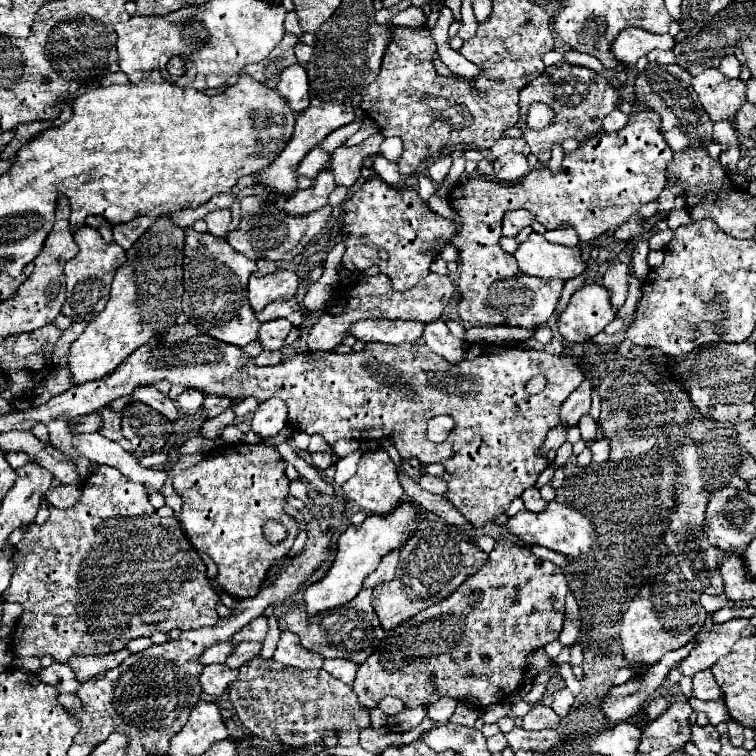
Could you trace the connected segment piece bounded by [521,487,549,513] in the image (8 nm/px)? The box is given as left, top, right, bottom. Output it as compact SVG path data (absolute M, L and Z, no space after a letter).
M537 487L525 491L525 493L521 495L521 499L523 499L525 507L527 507L529 511L533 511L533 513L535 513L535 511L543 511L543 509L547 509L547 505L549 505L549 501L545 501L545 499L539 495L539 489L537 489Z

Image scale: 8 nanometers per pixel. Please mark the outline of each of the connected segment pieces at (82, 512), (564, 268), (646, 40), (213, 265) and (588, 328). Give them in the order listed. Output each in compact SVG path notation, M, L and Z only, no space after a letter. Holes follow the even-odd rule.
M117 471L109 475L107 485L103 483L101 487L107 487L109 493L109 505L111 507L121 507L121 509L97 509L97 507L69 507L69 509L57 509L53 505L49 507L49 519L43 525L37 523L29 523L23 527L23 539L13 547L13 577L11 577L11 585L3 591L3 599L7 601L15 601L23 605L23 615L17 621L13 635L11 635L11 651L17 657L25 657L25 655L35 655L35 657L43 657L43 655L51 655L57 663L67 663L73 655L107 655L107 653L115 653L119 649L125 649L127 643L135 637L149 637L155 631L171 631L171 629L201 629L207 625L215 625L219 615L217 615L217 593L209 587L207 581L207 567L201 561L199 553L189 545L189 539L185 537L181 525L177 519L169 519L165 523L155 523L155 507L149 503L149 493L141 483L125 483L125 477ZM143 515L143 523L125 523L127 517L141 517Z
M531 233L515 251L519 269L525 275L541 279L573 279L583 273L585 263L581 261L579 247L551 245L543 235Z
M639 27L623 29L611 45L611 53L623 65L635 65L639 57L653 49L673 49L673 37L669 33L655 35Z
M193 227L185 229L185 247L183 247L183 283L185 283L185 293L183 293L183 313L189 317L189 323L193 323L201 333L207 333L209 337L215 337L219 341L231 343L245 347L247 343L257 339L259 333L259 321L255 321L253 309L247 303L248 301L247 285L249 277L257 271L255 261L243 257L225 239L217 239L211 233L197 233Z
M587 283L571 295L569 305L565 307L565 311L559 317L559 333L565 341L585 343L593 335L603 331L613 319L615 319L615 309L611 309L607 289L603 289L603 285L599 285L599 283Z

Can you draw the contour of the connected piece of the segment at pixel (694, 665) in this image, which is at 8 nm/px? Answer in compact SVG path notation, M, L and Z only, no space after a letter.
M731 619L719 627L713 627L709 633L699 633L699 645L689 653L685 661L679 663L681 675L693 677L697 671L711 669L719 659L731 653L731 647L741 639L741 629L747 625L747 619Z

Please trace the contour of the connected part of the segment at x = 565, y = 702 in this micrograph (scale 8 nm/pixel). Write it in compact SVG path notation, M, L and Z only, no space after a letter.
M559 691L555 695L555 701L553 701L553 711L559 715L559 717L565 717L569 713L569 709L573 707L573 701L575 697L569 693L569 691Z

